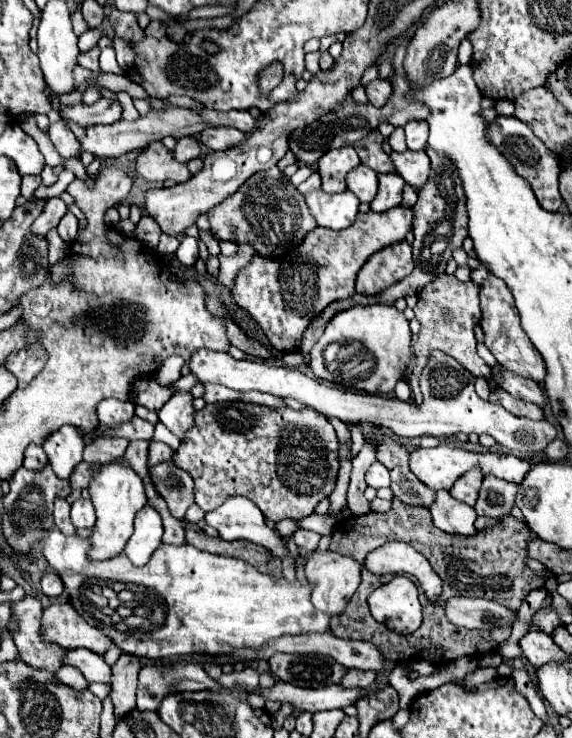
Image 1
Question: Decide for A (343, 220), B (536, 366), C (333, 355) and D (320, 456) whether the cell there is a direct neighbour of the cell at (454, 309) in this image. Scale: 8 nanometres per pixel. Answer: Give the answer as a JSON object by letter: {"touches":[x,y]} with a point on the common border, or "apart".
{"A":"apart","B":{"touches":[479,298]},"C":{"touches":[411,361]},"D":"apart"}

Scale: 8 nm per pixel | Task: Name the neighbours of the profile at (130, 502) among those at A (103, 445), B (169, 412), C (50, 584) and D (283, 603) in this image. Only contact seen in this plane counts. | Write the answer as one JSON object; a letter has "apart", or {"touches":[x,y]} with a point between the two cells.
{"A":{"touches":[106,462]},"B":"apart","C":"apart","D":{"touches":[99,560]}}

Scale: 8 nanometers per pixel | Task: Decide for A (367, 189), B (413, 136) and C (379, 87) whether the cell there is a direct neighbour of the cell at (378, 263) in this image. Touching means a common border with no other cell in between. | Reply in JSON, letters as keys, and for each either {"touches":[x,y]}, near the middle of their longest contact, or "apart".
{"A":"apart","B":"apart","C":"apart"}

